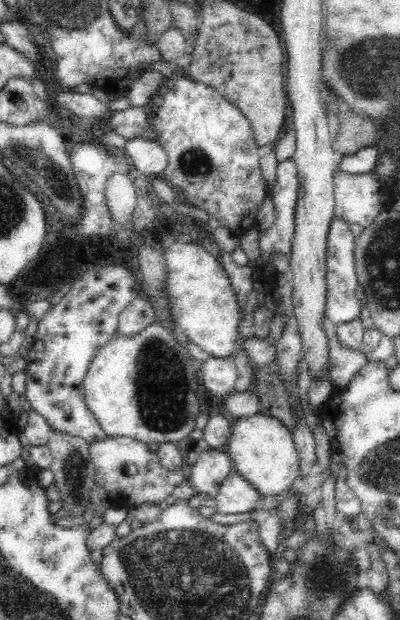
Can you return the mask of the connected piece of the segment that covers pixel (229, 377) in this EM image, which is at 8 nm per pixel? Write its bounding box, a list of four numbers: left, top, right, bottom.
[199,356,237,396]

